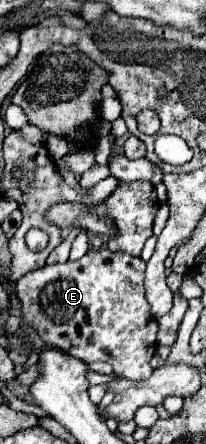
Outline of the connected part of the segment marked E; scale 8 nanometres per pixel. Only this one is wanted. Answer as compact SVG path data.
M98 248L88 250L80 260L68 260L66 264L32 270L16 284L16 292L22 302L22 318L26 324L36 328L38 336L46 344L62 348L66 354L86 362L88 366L94 362L108 362L118 378L128 378L134 382L146 380L152 374L150 358L156 350L158 324L154 318L148 318L148 302L144 302L144 266L146 262L142 258Z

